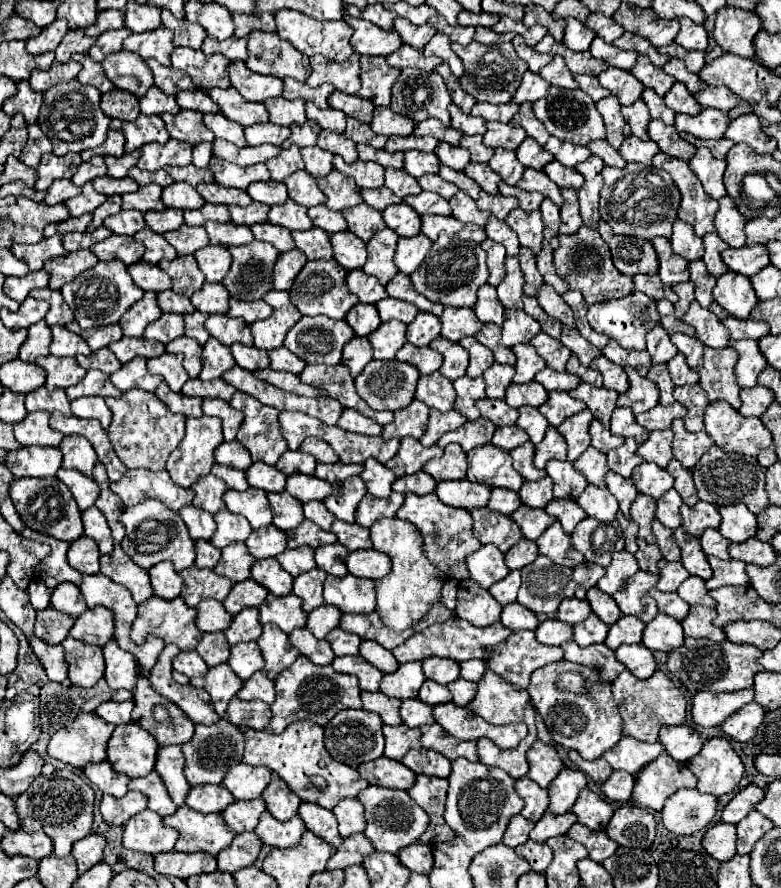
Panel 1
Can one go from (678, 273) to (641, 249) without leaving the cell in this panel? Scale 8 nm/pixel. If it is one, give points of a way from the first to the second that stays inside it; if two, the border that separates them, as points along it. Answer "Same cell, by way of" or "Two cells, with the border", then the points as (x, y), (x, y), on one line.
Two cells, with the border (651, 241), (653, 243), (653, 246), (655, 247), (655, 250), (657, 251), (657, 258), (659, 261), (658, 274)

